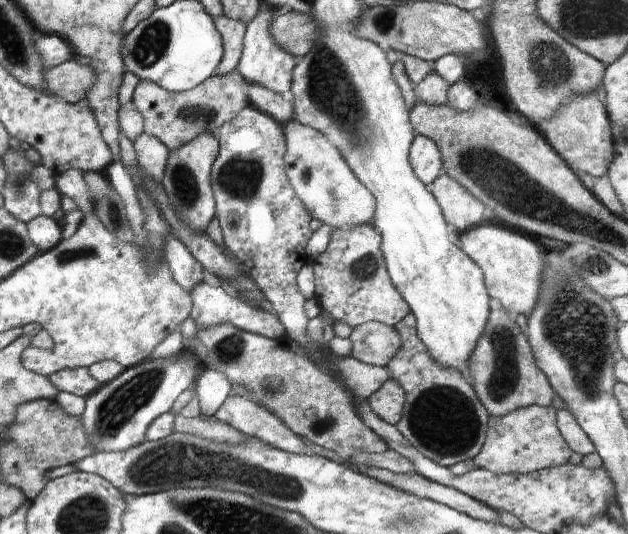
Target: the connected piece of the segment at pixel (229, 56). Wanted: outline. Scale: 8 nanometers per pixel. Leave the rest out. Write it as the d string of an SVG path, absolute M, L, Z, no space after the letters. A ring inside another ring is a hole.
M218 16L213 19L216 30L219 32L223 42L223 57L216 67L215 74L224 75L237 68L243 49L243 38L245 24L240 20L232 20L228 16Z

